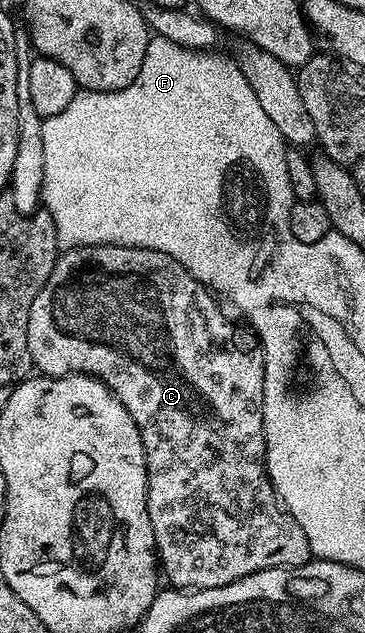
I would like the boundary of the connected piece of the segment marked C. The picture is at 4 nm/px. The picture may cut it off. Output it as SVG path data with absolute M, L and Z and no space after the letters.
M101 243L95 247L85 245L74 245L69 249L63 250L59 254L58 259L54 263L52 273L48 277L48 281L40 289L40 293L36 297L36 301L32 301L32 309L28 313L28 353L30 354L31 364L35 368L38 367L43 376L57 377L59 375L90 375L94 379L99 379L103 385L119 401L124 405L124 409L128 409L128 413L132 417L132 421L136 425L136 429L140 433L140 441L144 445L144 453L146 454L146 500L148 501L148 517L152 521L152 533L154 534L154 545L156 548L157 558L160 560L160 571L171 588L174 589L189 589L191 591L203 591L204 589L216 589L228 585L232 581L240 581L240 577L248 577L257 571L264 569L272 569L273 567L299 567L305 563L311 562L310 546L308 545L308 537L304 537L304 529L300 529L298 522L290 516L289 511L282 506L278 494L274 491L274 486L270 484L270 477L266 474L266 432L262 425L262 394L264 393L264 369L262 368L262 353L256 346L256 339L249 330L237 331L232 324L226 320L226 315L221 311L219 300L203 285L201 278L195 272L190 271L184 265L177 263L171 255L165 255L159 251L152 249L144 249L143 247L117 247L111 243Z

